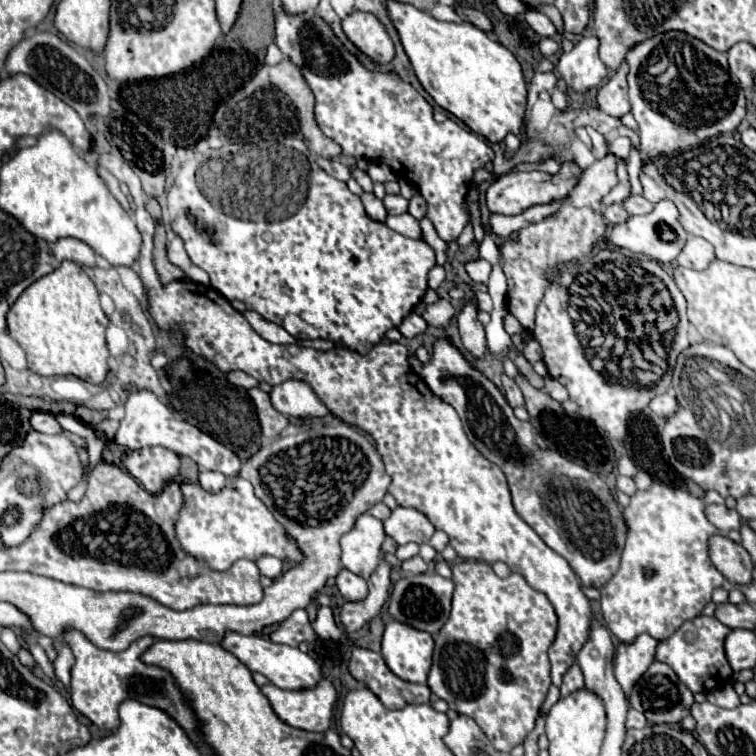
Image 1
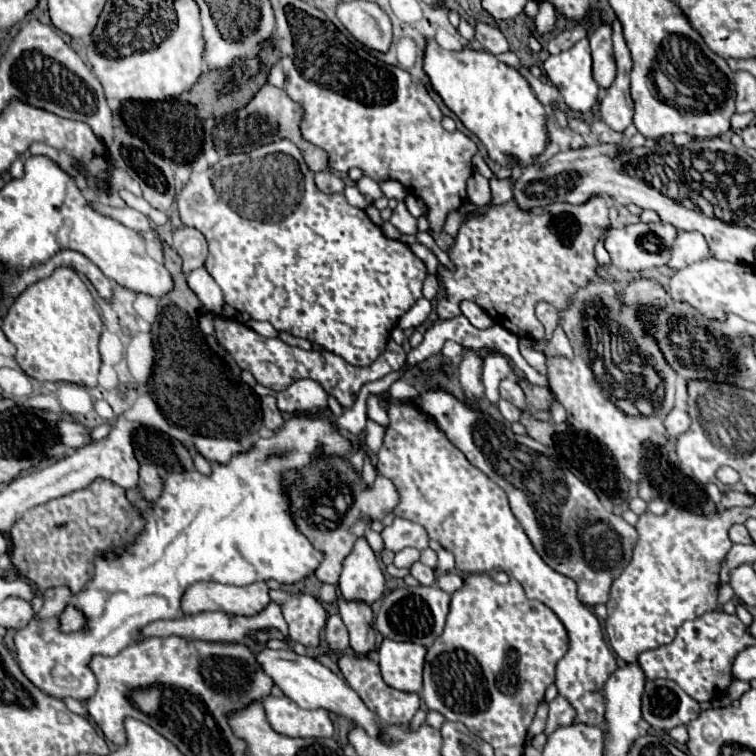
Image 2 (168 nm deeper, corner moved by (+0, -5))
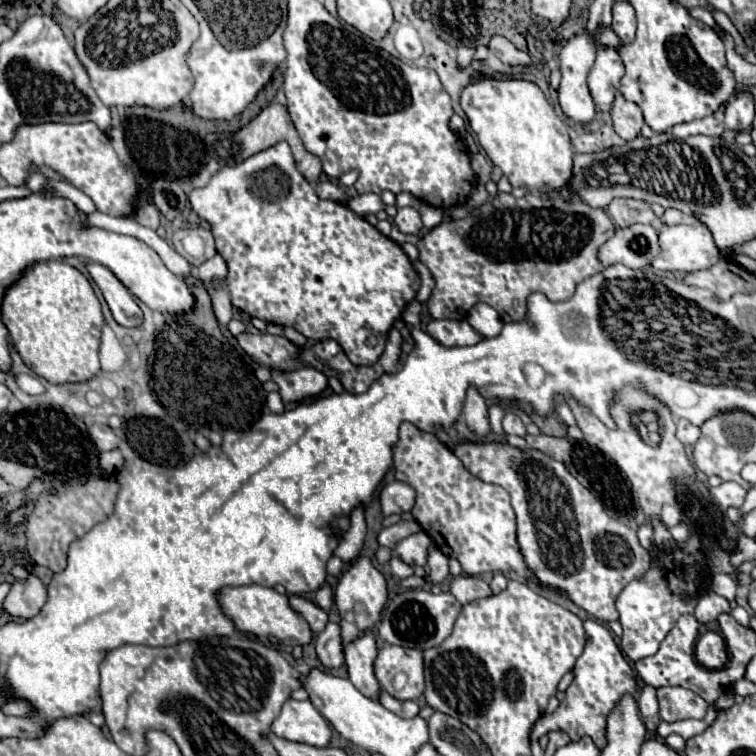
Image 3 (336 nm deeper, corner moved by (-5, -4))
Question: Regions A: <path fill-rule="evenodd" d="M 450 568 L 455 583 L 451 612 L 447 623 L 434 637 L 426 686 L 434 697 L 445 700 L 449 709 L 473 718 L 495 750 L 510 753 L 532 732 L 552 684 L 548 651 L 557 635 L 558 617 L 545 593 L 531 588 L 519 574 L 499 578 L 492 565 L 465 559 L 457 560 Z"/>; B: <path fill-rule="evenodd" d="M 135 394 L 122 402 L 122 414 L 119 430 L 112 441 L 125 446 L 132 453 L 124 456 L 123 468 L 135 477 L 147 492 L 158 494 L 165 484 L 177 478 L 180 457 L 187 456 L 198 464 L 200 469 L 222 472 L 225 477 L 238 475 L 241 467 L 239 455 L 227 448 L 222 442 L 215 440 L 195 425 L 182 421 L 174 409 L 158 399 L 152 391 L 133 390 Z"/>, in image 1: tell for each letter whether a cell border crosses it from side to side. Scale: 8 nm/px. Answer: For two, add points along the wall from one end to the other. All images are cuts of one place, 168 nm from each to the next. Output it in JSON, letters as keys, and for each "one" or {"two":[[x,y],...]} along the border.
{"A":"one","B":{"two":[[132,451],[140,447],[160,445],[171,449],[179,457]]}}

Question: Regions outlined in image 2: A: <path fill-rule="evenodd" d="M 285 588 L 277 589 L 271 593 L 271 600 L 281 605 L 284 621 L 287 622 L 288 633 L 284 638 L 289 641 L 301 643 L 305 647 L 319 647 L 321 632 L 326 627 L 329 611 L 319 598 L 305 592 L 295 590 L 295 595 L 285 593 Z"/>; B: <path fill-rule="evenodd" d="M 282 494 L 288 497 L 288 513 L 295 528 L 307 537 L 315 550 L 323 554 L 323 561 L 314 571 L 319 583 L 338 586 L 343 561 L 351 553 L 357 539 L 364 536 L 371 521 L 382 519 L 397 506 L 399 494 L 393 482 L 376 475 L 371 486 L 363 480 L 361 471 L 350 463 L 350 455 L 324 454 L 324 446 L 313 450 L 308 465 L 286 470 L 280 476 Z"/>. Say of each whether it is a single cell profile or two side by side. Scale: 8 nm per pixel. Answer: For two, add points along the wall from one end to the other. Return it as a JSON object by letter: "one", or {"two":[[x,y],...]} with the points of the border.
{"A":"one","B":"one"}

